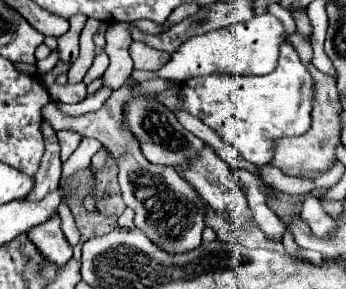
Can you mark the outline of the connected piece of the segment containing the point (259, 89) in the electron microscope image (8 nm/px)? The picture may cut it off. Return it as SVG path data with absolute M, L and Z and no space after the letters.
M286 41L280 47L278 67L264 77L238 75L204 75L182 83L178 89L158 93L158 101L172 111L184 109L194 113L224 141L236 145L242 157L254 165L266 165L274 157L274 141L282 137L304 135L312 125L314 79L300 63L296 49Z

